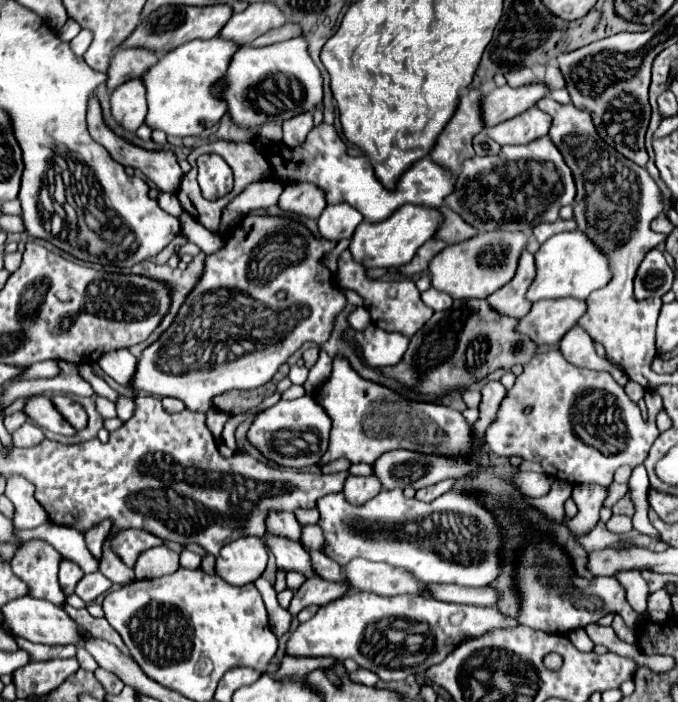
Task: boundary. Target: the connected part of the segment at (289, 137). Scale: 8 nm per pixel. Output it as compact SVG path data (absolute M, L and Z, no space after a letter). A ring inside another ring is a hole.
M302 112L298 116L294 116L292 120L284 122L284 138L282 142L286 146L298 146L304 142L306 134L312 130L314 120L312 120L312 112Z

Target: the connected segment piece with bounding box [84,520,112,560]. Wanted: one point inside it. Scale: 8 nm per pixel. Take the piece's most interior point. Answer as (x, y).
(94, 537)

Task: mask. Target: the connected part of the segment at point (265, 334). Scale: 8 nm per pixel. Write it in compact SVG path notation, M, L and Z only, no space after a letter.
M246 216L240 226L232 230L226 246L216 254L206 256L204 276L182 304L174 324L158 338L158 342L142 352L132 382L134 390L146 390L158 398L172 396L182 400L192 412L206 412L212 408L212 398L226 390L252 390L266 384L280 364L284 364L304 342L322 346L330 338L334 316L346 304L332 274L320 264L320 258L334 246L336 242L314 238L302 224L290 218Z

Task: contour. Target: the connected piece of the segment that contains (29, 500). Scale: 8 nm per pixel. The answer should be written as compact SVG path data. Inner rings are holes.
M10 478L6 482L6 492L8 500L14 504L14 526L18 528L28 528L28 526L40 526L46 522L44 508L36 504L34 498L34 488L28 480L24 478Z

